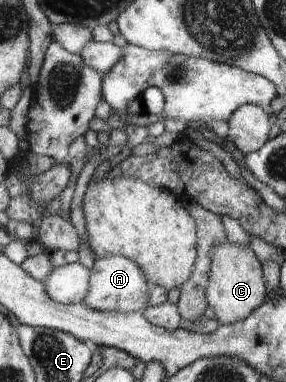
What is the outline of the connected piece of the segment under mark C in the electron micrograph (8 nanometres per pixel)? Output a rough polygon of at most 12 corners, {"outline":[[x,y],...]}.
{"outline":[[229,239],[216,245],[205,295],[223,325],[267,295],[261,263]]}

